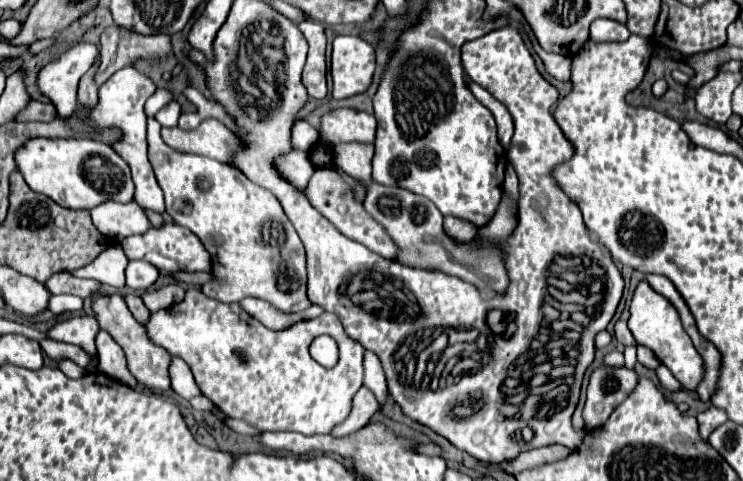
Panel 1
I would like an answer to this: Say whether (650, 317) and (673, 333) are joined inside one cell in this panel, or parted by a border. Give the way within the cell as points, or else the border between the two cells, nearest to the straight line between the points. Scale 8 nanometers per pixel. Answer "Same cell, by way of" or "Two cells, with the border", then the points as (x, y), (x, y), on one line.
Same cell, by way of (661, 328)

